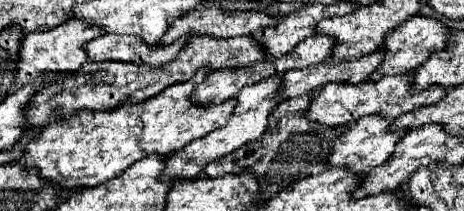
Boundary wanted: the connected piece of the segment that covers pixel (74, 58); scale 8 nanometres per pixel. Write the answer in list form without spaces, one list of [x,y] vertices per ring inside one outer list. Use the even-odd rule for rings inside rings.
[[[72,18],[52,30],[26,34],[20,44],[20,64],[18,64],[16,82],[26,84],[42,72],[76,72],[76,70],[80,70],[80,66],[84,62],[88,62],[86,50],[82,50],[82,46],[102,32],[104,30],[98,26],[88,26],[88,22],[78,22],[76,18]]]

